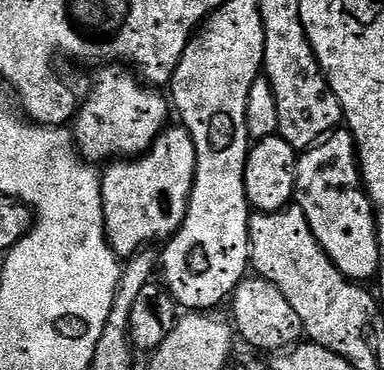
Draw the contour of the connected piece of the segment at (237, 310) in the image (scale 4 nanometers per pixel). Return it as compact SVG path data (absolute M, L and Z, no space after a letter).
M255 274L249 275L240 285L233 290L230 297L232 304L231 323L234 325L234 332L240 336L252 348L260 352L272 352L280 354L285 350L291 350L305 339L302 318L294 311L294 306L286 302L282 290L274 286L274 282L265 280L264 277Z

